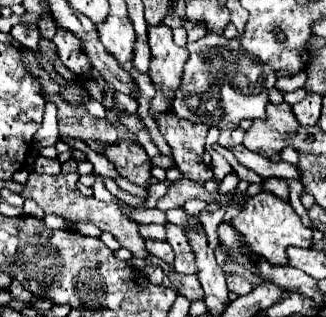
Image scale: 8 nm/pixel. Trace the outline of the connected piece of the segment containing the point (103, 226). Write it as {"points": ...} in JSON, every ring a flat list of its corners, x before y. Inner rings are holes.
{"points":[[71,158,63,164,63,170,59,176,47,176,47,174,39,174,39,172,31,172,29,174,29,180,25,182,25,188,21,192,23,198,29,198,33,202,39,204,39,208,45,212,45,214,57,214,57,216,63,216,65,220,77,224,77,222,91,222,95,224,99,230,103,232,111,232,117,242,131,250,133,256,139,256,139,258,145,258,145,244,143,244,143,238,139,236,137,232,137,222,129,220,121,208,117,204,107,204,107,202,101,202,97,198,85,198,79,190,77,190,77,180,79,180,79,172,77,172,77,162]]}

